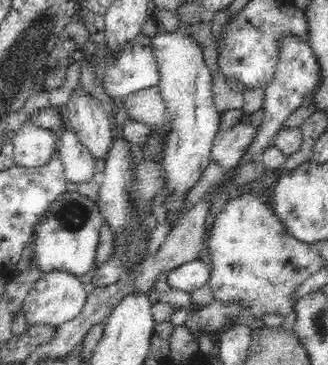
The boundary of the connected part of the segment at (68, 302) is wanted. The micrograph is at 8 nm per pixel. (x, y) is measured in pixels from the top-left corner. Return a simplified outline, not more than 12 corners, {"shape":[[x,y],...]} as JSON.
{"shape":[[44,272],[25,297],[28,325],[59,327],[82,311],[78,276]]}

